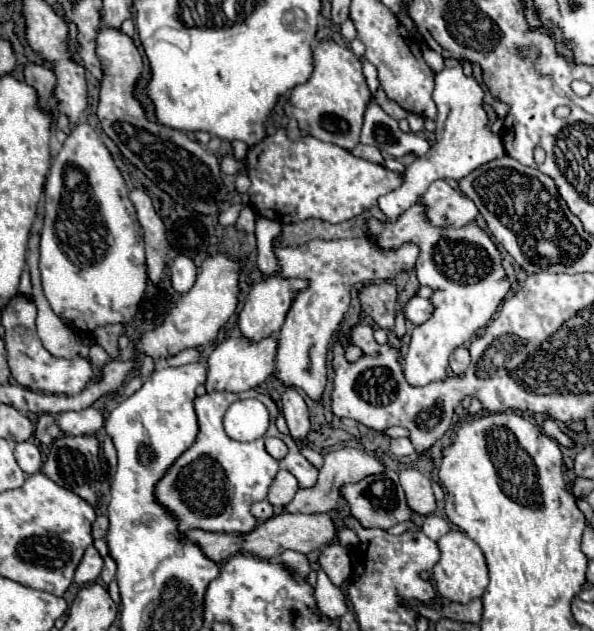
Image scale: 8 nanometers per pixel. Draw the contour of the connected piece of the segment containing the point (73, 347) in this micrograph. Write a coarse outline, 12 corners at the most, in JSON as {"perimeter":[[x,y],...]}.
{"perimeter":[[30,236],[28,268],[36,330],[58,358],[88,358],[80,342],[46,302],[38,272],[38,236]]}

